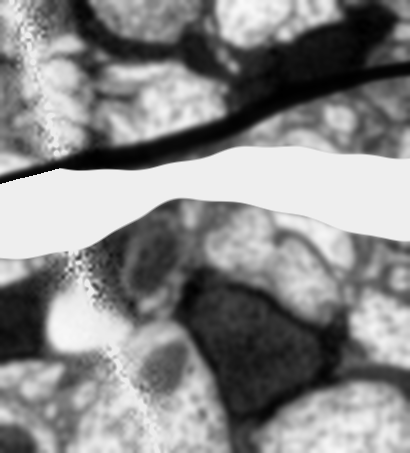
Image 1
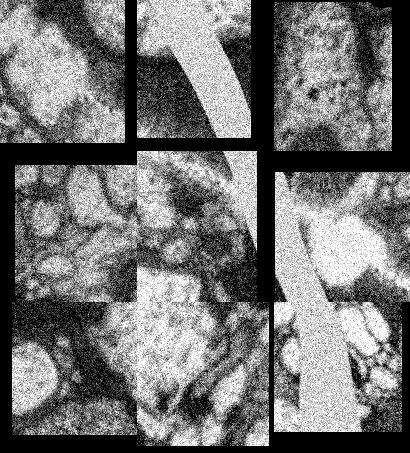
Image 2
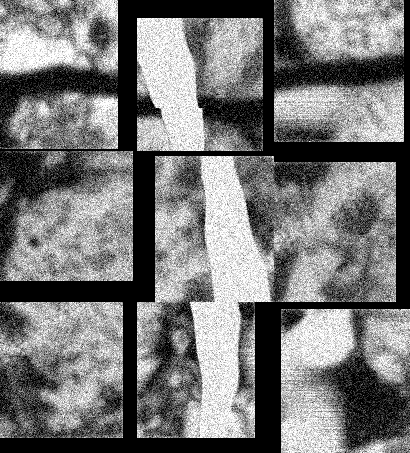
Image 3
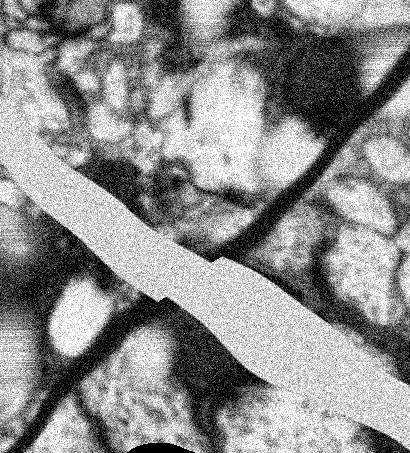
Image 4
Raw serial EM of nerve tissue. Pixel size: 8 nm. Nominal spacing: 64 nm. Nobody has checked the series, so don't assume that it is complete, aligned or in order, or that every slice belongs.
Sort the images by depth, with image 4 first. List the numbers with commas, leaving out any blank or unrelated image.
4, 2, 1, 3

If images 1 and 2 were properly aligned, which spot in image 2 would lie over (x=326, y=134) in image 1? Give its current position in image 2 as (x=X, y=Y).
(x=68, y=219)

